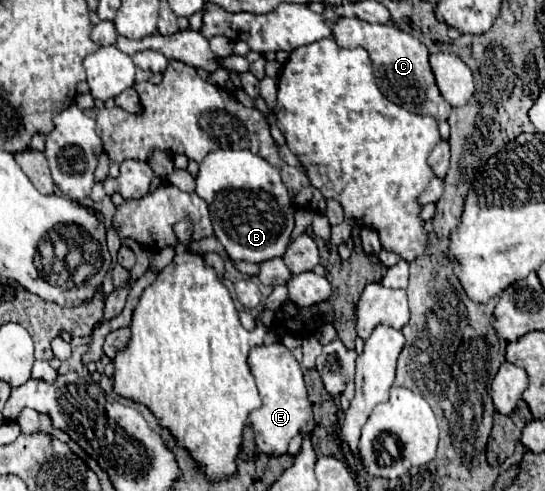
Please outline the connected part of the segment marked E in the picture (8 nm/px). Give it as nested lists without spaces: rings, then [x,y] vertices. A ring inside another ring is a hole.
[[[283,343],[253,347],[247,363],[257,381],[257,389],[263,401],[263,405],[249,415],[249,421],[255,429],[257,451],[265,455],[285,455],[289,441],[299,435],[301,425],[313,421],[301,365],[295,361],[293,353]]]

